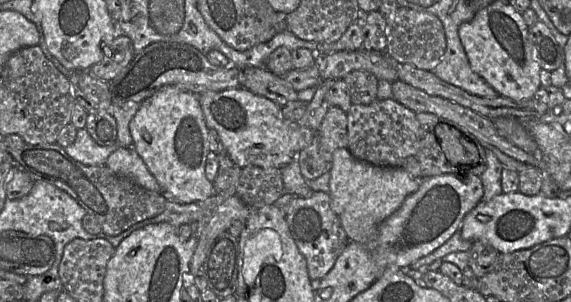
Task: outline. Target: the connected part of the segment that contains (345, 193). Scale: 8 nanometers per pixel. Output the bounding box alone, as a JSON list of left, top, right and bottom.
[328,148,421,245]

